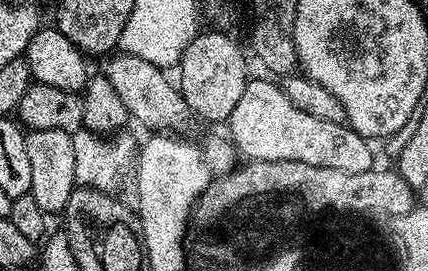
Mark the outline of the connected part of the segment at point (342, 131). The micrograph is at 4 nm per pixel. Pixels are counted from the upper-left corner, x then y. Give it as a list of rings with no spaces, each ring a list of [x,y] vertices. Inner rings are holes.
[[[248,80],[245,91],[229,118],[230,140],[244,158],[252,161],[292,161],[313,163],[313,167],[333,167],[337,171],[369,171],[373,168],[368,138],[344,123],[324,123],[293,107],[282,86],[274,80]]]

